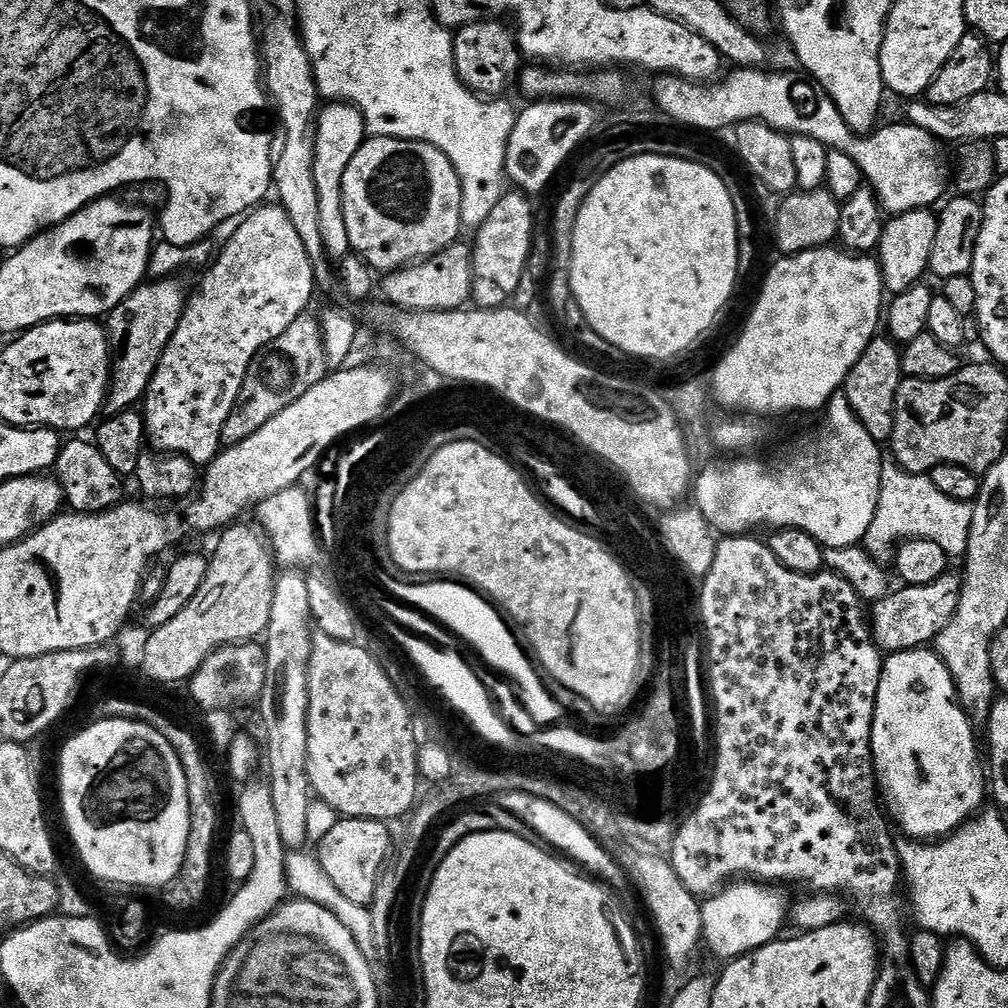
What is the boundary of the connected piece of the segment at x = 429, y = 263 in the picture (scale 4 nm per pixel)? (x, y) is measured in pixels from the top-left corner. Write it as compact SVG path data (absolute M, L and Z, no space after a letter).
M464 242L454 243L427 260L387 273L378 288L381 293L384 291L387 303L411 312L449 312L463 308L472 294L472 248Z

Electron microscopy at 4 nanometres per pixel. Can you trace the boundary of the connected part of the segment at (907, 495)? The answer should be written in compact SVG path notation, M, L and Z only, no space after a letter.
M895 462L885 463L882 470L882 486L878 494L878 506L870 530L866 530L862 547L879 562L891 561L894 549L906 540L927 538L938 540L943 548L951 549L952 544L961 543L970 534L972 505L946 498L946 494L934 486L931 475L907 472Z

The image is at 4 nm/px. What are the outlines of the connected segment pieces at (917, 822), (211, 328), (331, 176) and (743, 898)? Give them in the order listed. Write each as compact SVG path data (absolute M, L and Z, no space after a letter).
M927 647L912 648L909 652L893 652L884 660L884 670L880 674L878 690L876 691L876 709L872 715L872 765L876 767L876 782L879 795L882 797L883 807L893 821L900 823L900 828L905 837L921 842L935 842L949 836L956 829L967 824L985 807L984 792L986 796L986 772L980 769L980 756L976 753L976 736L974 725L968 719L964 709L956 699L956 687L952 681L950 670L942 662L942 658L935 651Z
M268 202L257 207L236 226L236 233L225 242L224 248L222 244L218 255L203 273L205 276L196 293L187 297L178 330L174 330L174 338L170 338L142 401L147 443L155 451L190 458L190 462L198 466L208 465L222 450L222 426L226 426L226 418L230 418L238 402L250 362L254 362L257 354L274 342L278 334L283 334L294 318L309 311L312 291L318 288L306 246L302 246L302 238L298 238L290 214L286 214L279 203Z
M332 102L319 113L316 133L316 185L320 195L322 242L327 259L332 262L339 262L350 251L350 234L346 234L344 217L342 178L346 174L346 166L350 166L350 158L358 154L365 139L364 119L353 104Z
M744 878L707 897L701 910L705 947L720 952L721 961L731 962L755 948L771 944L783 933L780 931L784 924L786 928L790 916L790 900L776 888L779 887L768 882L753 882Z

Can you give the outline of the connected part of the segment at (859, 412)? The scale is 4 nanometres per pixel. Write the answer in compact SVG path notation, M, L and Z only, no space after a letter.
M884 334L872 337L866 346L862 358L854 362L850 374L844 380L842 394L850 402L850 410L866 426L866 434L878 442L891 441L894 430L894 414L896 413L896 391L900 381L905 379L900 365L901 349L895 340Z

